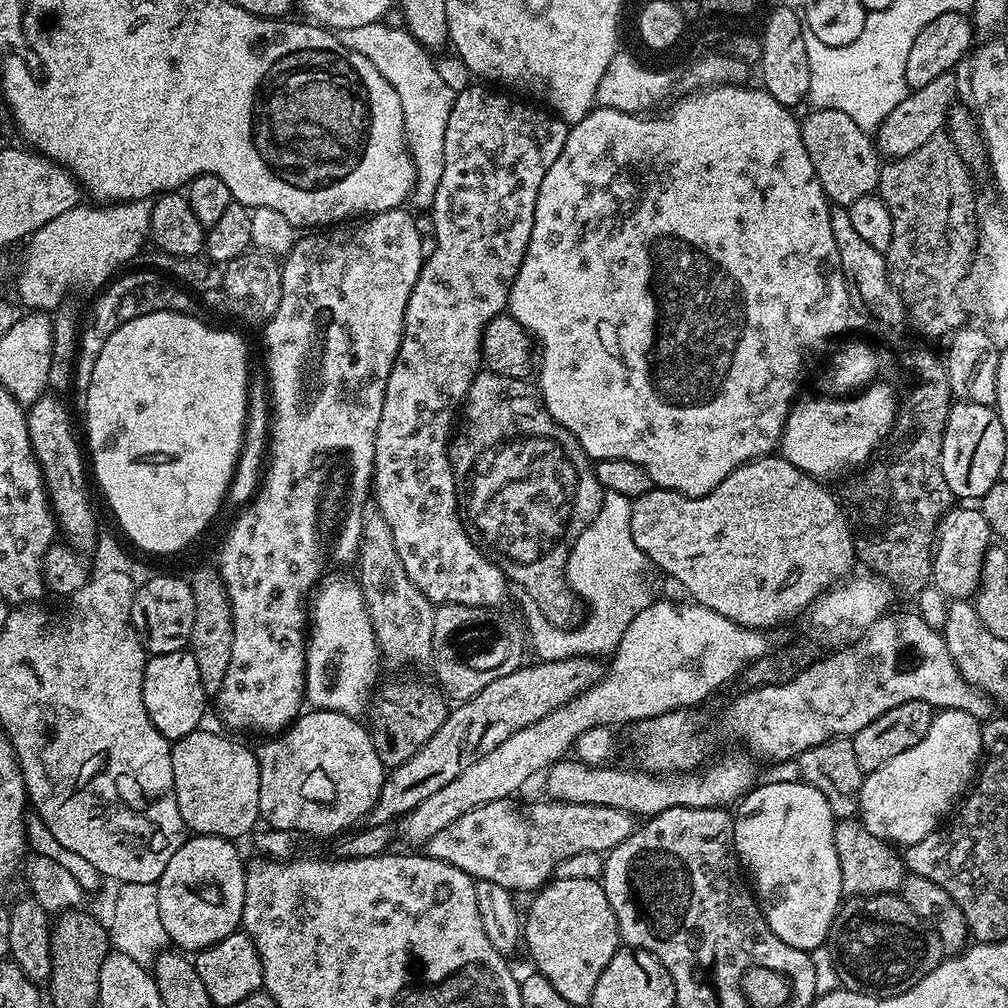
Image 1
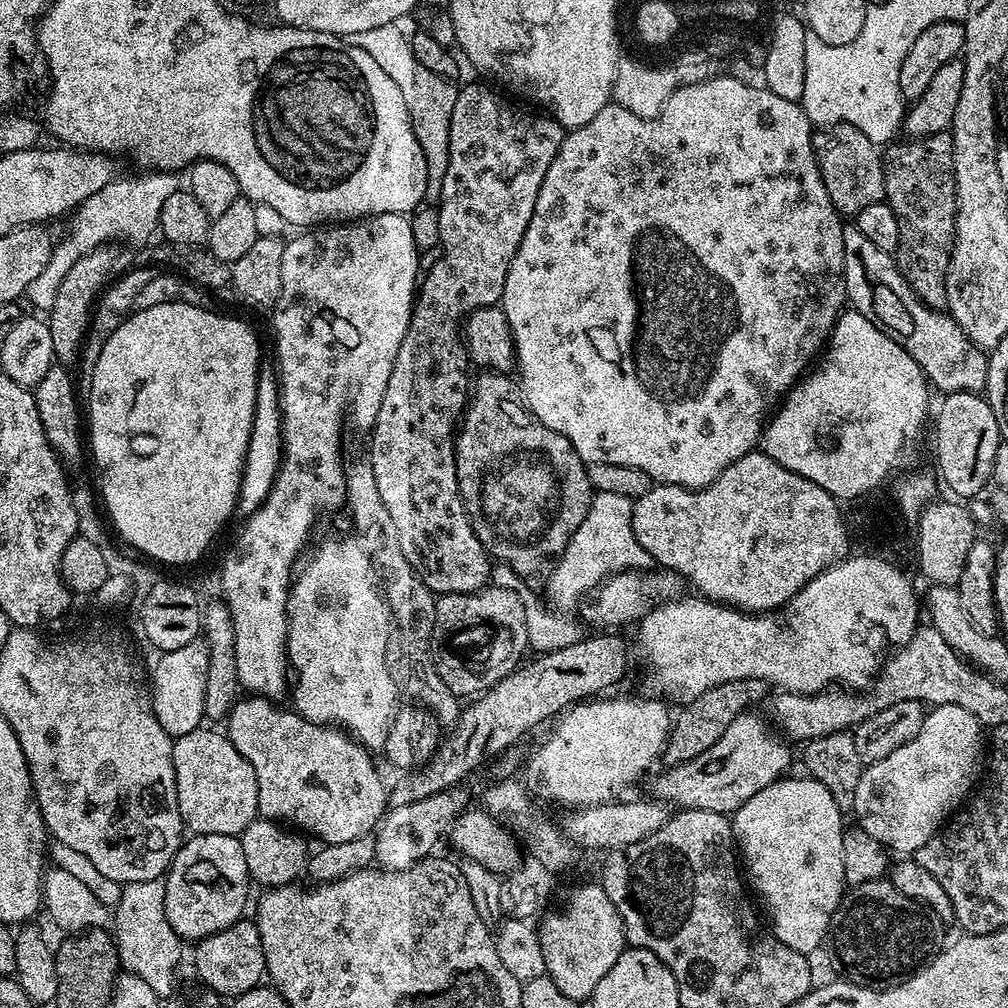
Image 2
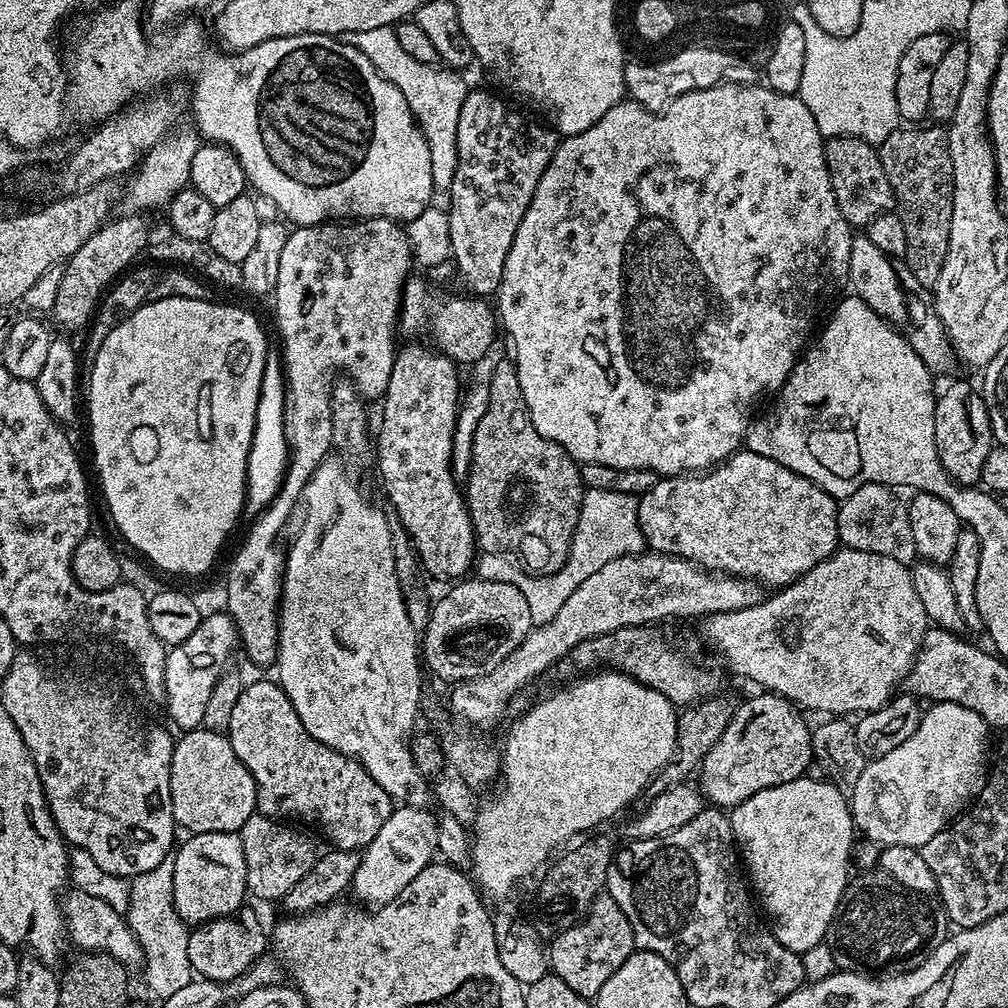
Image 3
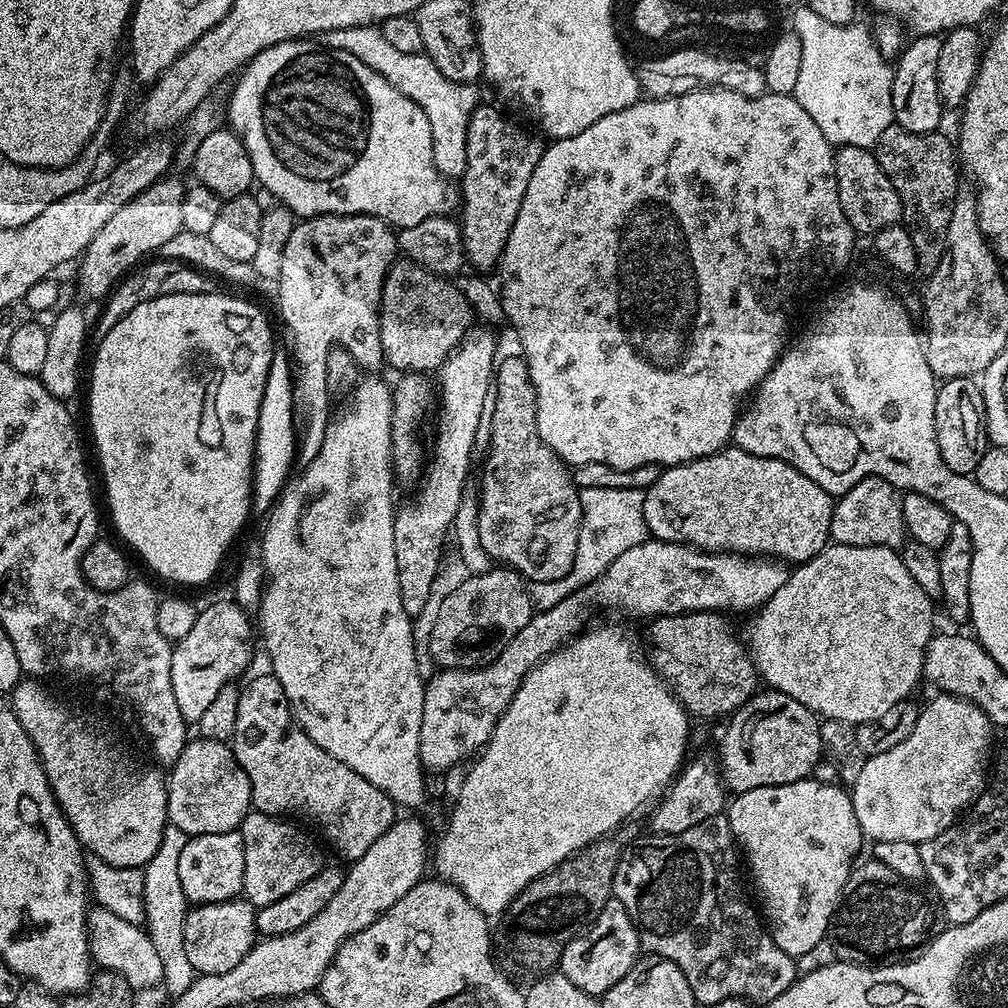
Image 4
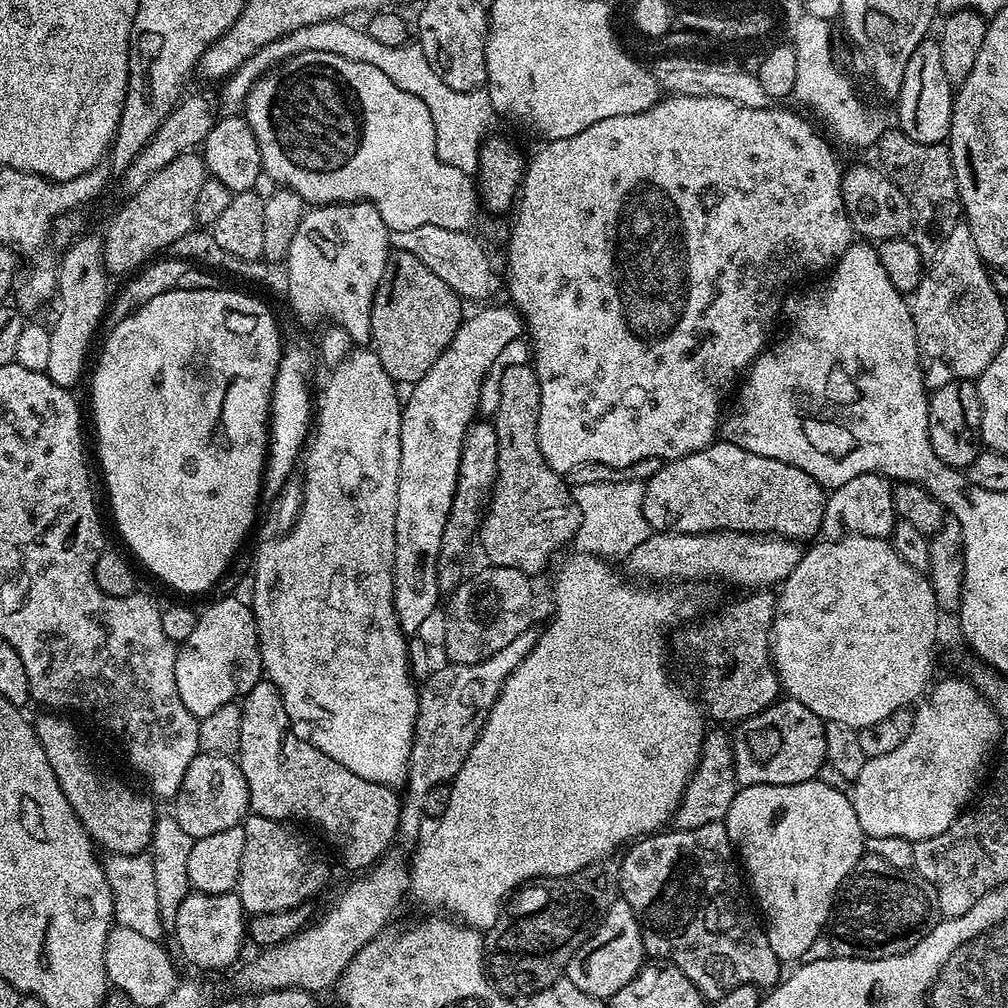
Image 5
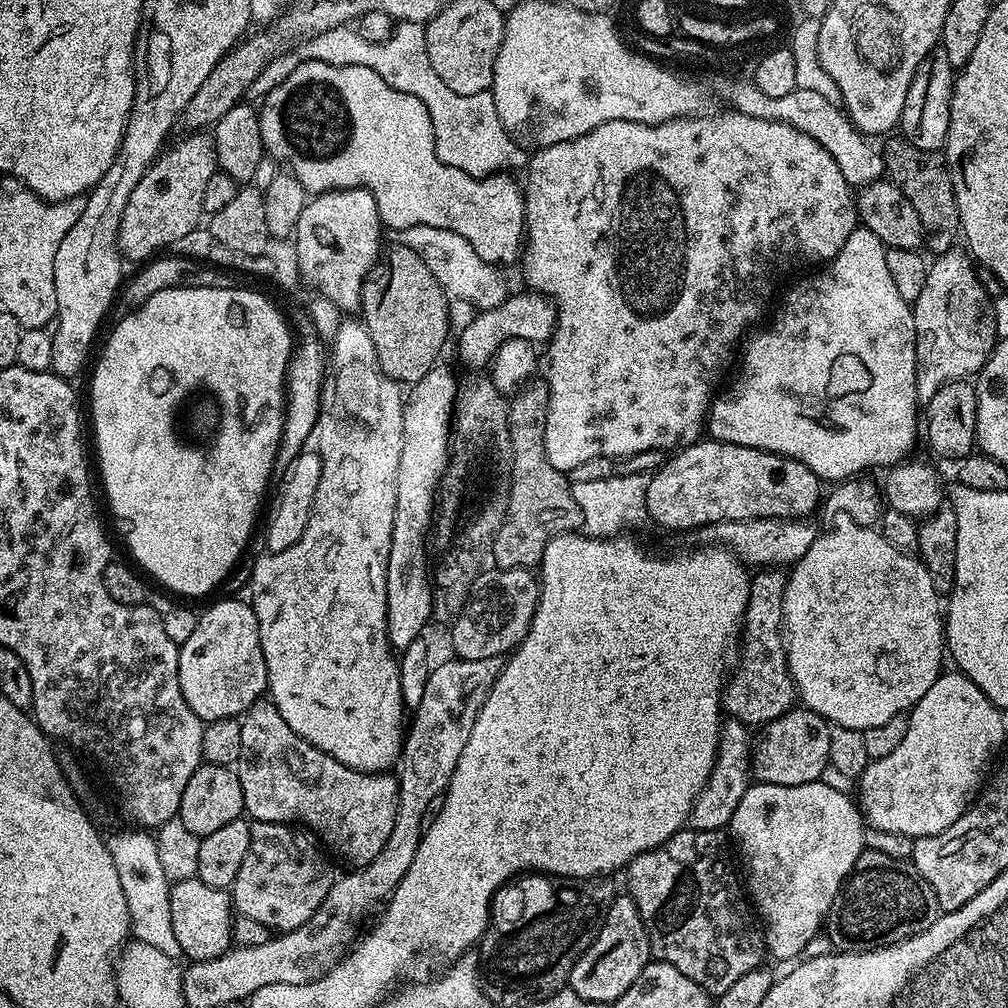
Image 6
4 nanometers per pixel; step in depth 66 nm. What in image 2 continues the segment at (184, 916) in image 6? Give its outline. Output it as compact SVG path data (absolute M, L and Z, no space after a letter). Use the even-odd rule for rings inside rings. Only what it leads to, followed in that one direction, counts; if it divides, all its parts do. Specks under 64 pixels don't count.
M241 918L238 922L226 926L226 930L218 930L216 934L210 934L199 941L195 948L196 972L207 991L216 992L221 998L235 998L261 987L266 973L262 938L258 934L255 919Z

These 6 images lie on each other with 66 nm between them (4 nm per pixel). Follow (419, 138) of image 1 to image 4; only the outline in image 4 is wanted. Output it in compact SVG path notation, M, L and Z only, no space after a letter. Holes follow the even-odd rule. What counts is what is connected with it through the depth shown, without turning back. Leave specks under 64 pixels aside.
M346 26L342 30L330 30L323 33L322 43L333 53L346 50L346 54L354 54L358 62L366 62L370 70L382 74L394 90L406 94L426 114L426 122L430 122L432 149L434 150L434 166L445 178L459 178L466 170L466 130L470 126L472 111L481 103L482 97L475 83L456 83L446 78L438 66L423 51L403 53L390 45L383 37L379 27Z

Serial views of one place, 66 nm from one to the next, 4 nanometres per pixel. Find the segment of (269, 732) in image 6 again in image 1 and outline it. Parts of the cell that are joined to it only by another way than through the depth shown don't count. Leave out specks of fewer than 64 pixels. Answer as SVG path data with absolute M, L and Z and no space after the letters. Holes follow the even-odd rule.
M325 708L308 710L297 716L283 734L265 739L268 741L261 748L255 749L260 767L260 820L266 822L268 828L293 834L306 832L310 836L336 838L359 825L367 817L380 797L386 769L378 758L378 750L374 750L371 731L365 725L363 728L360 723L357 717L341 712L331 712Z

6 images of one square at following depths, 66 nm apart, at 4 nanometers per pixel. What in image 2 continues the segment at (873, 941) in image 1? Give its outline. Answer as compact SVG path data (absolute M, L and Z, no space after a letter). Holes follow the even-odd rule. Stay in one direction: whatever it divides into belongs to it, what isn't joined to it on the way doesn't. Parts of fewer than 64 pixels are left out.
M881 878L862 882L849 887L845 895L840 897L836 913L832 915L832 924L826 937L830 945L839 975L852 984L860 984L864 988L886 988L899 984L901 980L914 972L919 972L942 947L937 921L926 911L924 905L917 900L906 898L902 890L892 885L891 879Z

